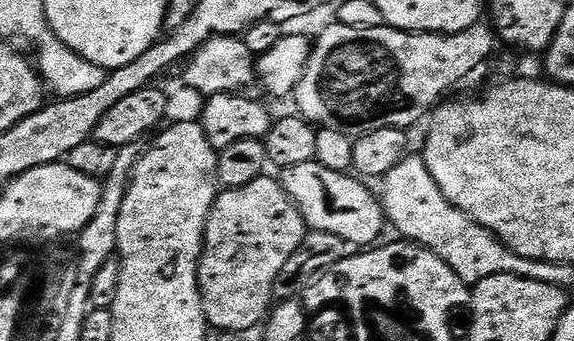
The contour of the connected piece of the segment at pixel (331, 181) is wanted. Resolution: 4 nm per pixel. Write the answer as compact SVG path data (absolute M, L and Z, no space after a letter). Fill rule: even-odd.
M313 161L283 168L282 182L311 230L334 233L334 237L346 237L346 241L358 249L368 249L379 240L376 238L386 228L383 202L377 192L375 195L368 188L371 186L355 174L326 169L326 165Z

